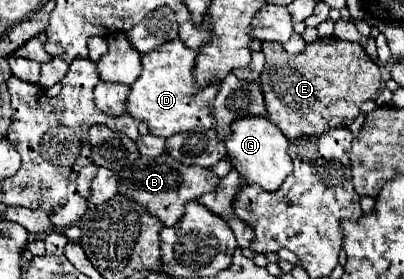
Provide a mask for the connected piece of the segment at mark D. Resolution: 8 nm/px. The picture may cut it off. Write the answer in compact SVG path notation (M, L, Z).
M179 39L167 41L153 51L141 57L141 75L131 85L131 93L125 103L125 111L147 123L149 133L155 137L171 137L175 133L185 133L195 127L213 129L215 117L211 115L211 103L217 95L219 83L209 85L209 89L201 89L201 93L193 95L193 65L195 51L181 45Z

